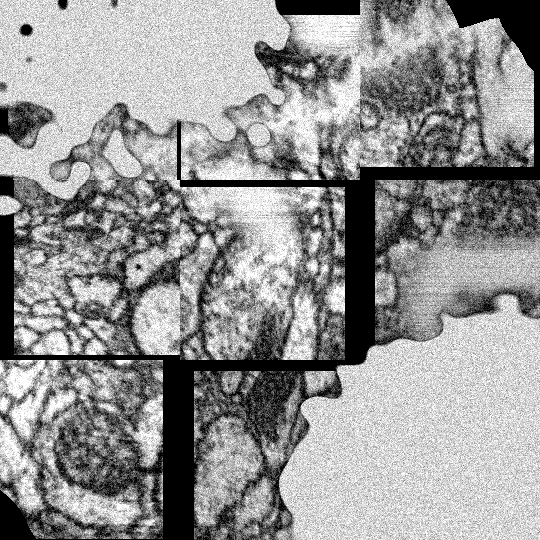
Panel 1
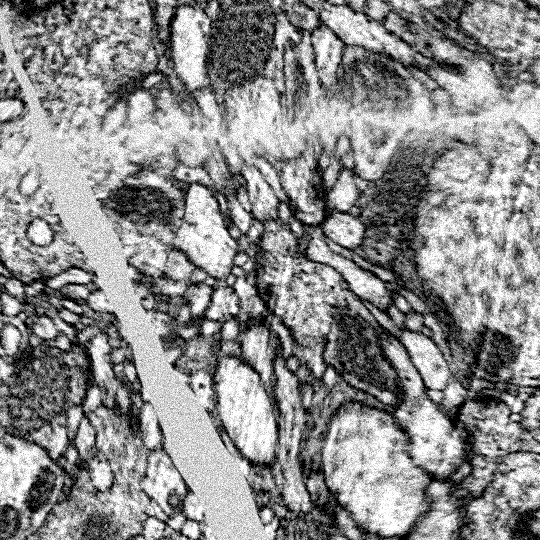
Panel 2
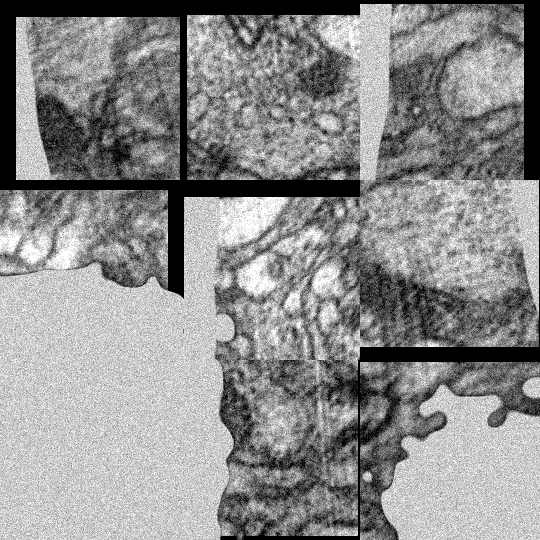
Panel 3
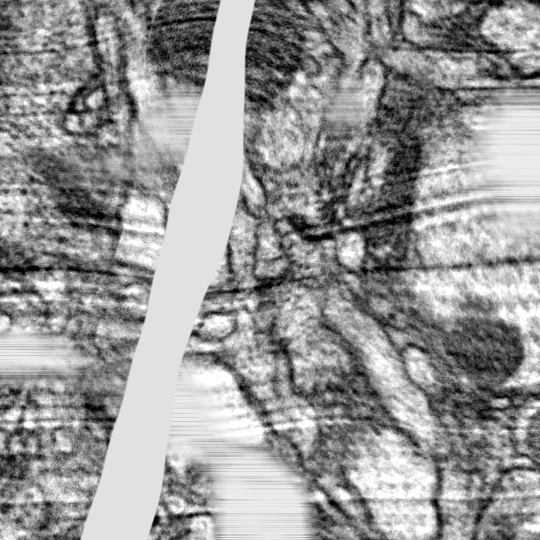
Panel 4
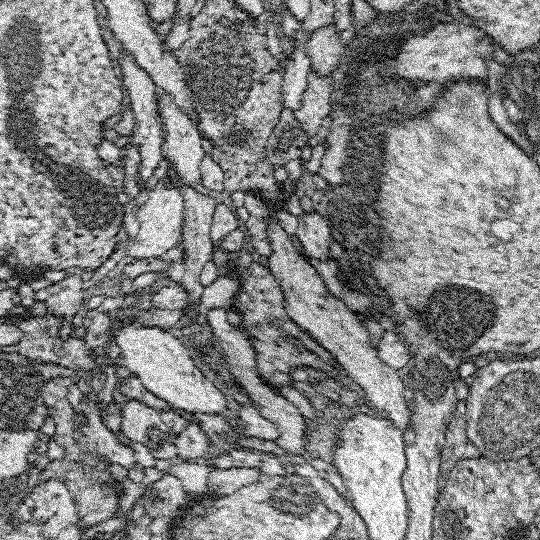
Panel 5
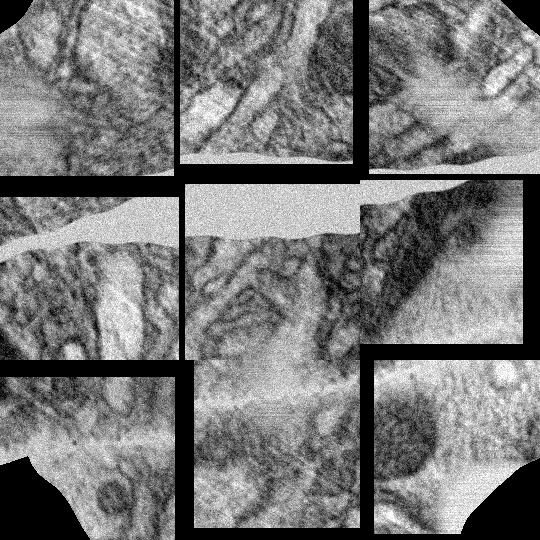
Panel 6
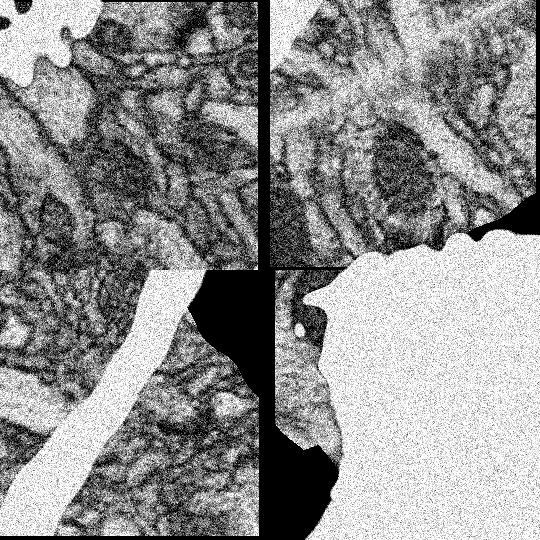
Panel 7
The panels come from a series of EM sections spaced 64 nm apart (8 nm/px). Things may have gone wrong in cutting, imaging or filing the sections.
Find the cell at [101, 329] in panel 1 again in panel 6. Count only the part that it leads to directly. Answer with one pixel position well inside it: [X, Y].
[92, 386]

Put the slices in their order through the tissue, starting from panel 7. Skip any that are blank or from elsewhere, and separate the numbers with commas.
7, 6, 5, 4, 3, 2, 1

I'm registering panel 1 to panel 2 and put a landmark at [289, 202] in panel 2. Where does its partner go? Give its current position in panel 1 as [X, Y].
[326, 220]

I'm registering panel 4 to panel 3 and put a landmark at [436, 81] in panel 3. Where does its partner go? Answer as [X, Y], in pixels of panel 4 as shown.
[368, 417]

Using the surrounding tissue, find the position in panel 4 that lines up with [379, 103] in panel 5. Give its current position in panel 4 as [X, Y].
[417, 108]

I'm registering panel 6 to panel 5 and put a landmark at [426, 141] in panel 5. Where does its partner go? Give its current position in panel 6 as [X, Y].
[455, 281]

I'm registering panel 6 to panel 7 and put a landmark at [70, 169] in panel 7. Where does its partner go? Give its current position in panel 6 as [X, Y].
[279, 475]

